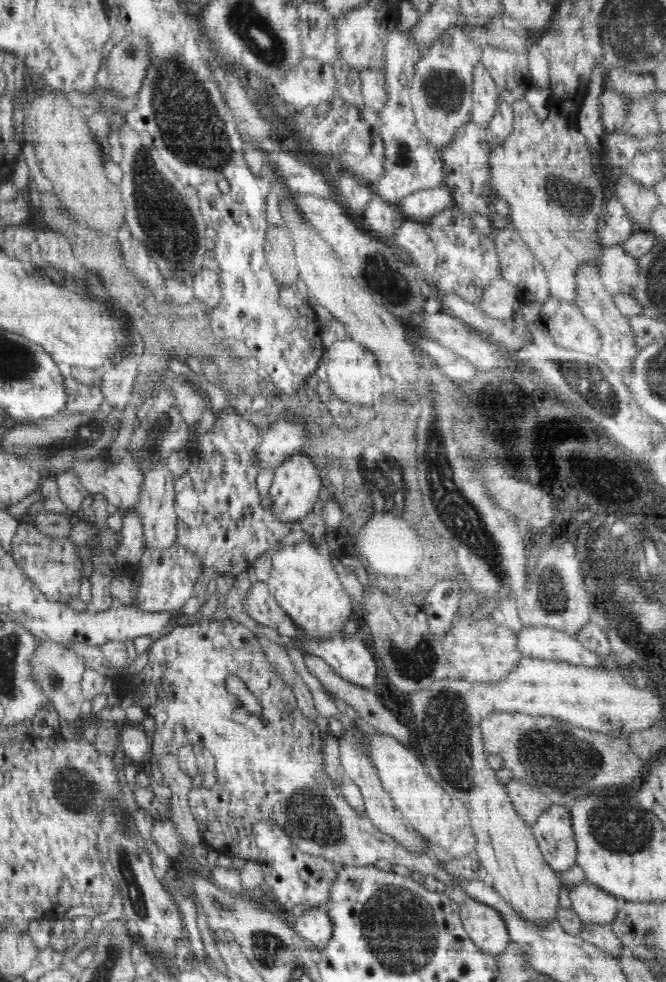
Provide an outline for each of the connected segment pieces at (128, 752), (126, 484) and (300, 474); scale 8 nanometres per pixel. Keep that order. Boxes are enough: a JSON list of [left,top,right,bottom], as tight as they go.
[[119,724,151,765],[67,456,143,515],[269,452,324,522]]

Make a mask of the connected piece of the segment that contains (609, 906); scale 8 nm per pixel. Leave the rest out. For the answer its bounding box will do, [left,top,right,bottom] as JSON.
[564,880,621,926]

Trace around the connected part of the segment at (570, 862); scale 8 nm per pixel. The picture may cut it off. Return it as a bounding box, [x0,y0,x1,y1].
[531,804,577,872]

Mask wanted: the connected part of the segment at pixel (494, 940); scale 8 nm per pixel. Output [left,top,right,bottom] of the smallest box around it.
[459,898,511,956]

